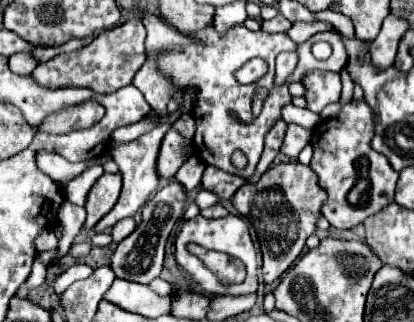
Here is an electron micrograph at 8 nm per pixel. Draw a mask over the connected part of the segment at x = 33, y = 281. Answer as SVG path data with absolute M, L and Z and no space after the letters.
M36 259L36 261L34 261L34 267L32 267L30 277L22 283L22 287L18 289L18 293L16 293L16 295L26 297L26 293L28 293L30 289L34 289L34 287L40 287L40 285L44 283L44 279L46 279L46 267Z

